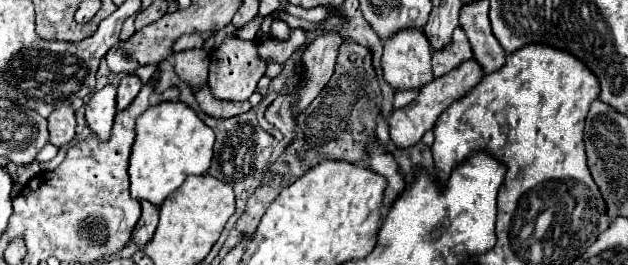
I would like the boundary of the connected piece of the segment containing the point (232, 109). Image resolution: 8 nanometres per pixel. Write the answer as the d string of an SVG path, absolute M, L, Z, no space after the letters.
M205 84L195 92L195 98L199 102L199 108L215 118L229 118L229 116L239 116L251 108L249 102L227 102L219 100L211 94L211 88Z

